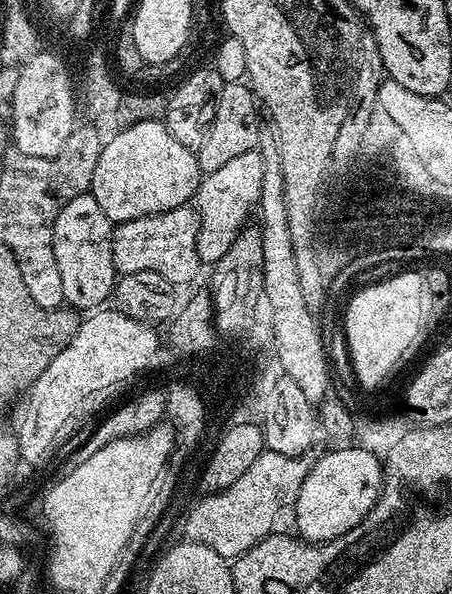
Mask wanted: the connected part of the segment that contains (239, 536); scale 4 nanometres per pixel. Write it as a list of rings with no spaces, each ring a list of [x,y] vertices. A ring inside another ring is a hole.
[[[263,450],[262,455],[248,467],[248,472],[236,480],[228,488],[219,490],[217,494],[202,496],[202,499],[190,510],[190,515],[186,518],[185,537],[191,542],[206,542],[208,548],[220,552],[220,556],[227,560],[233,560],[248,552],[260,540],[264,540],[275,529],[278,517],[282,514],[282,509],[293,507],[294,501],[298,499],[300,488],[306,479],[308,471],[307,463],[302,458],[289,458],[280,456],[271,450]]]

